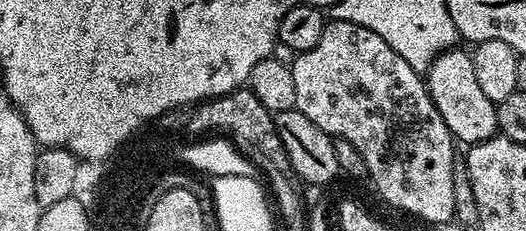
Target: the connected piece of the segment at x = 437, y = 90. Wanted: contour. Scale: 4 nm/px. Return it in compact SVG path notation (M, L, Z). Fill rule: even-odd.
M452 48L445 51L425 72L427 90L435 107L441 112L445 124L449 128L452 139L460 143L474 144L496 137L497 124L496 103L481 92L481 84L477 84L477 72L473 72L473 60L468 51Z

